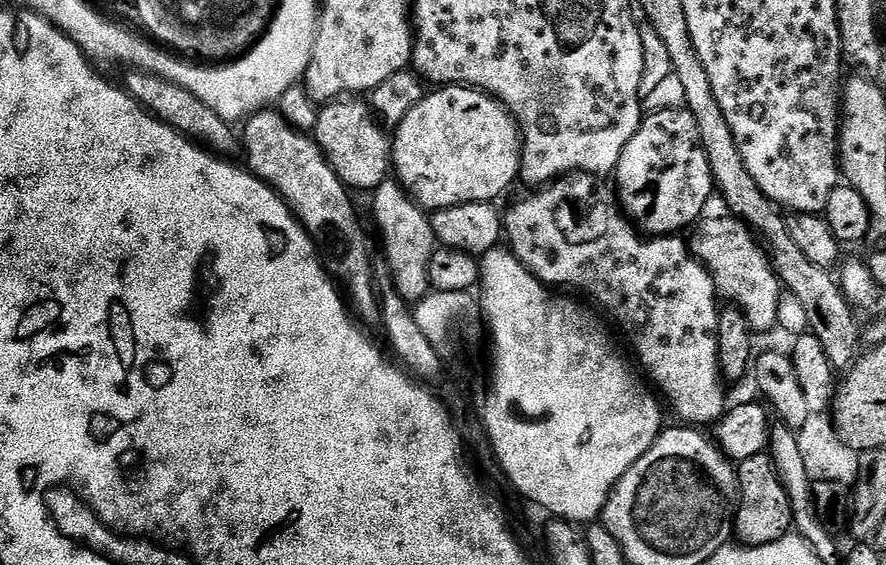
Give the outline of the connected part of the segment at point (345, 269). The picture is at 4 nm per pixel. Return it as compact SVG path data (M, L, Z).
M279 110L255 112L242 128L242 152L248 155L246 167L265 180L300 219L308 235L316 241L325 268L346 293L346 303L361 325L379 325L380 298L374 279L374 259L360 216L352 205L353 193L334 174L315 139L298 131Z

